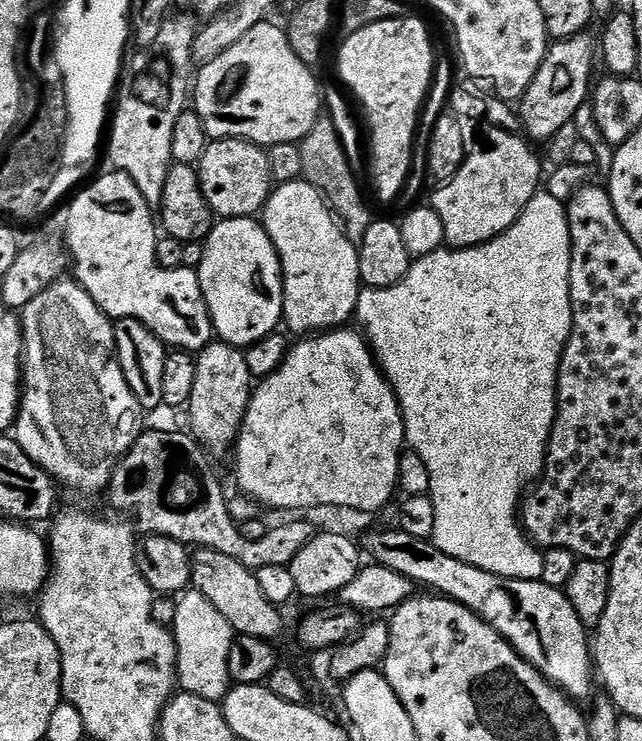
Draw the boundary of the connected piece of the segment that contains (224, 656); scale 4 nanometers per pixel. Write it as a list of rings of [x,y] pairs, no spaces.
[[[190,588],[177,601],[172,633],[176,640],[179,687],[185,692],[216,703],[223,701],[232,686],[229,678],[229,654],[236,637],[226,618],[222,617],[200,591]]]

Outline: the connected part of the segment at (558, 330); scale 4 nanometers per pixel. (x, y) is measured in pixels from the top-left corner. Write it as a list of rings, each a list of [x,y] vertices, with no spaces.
[[[537,194],[530,198],[518,222],[514,222],[514,226],[510,226],[510,230],[506,230],[498,238],[473,248],[445,246],[439,252],[413,259],[402,282],[389,288],[364,288],[356,303],[355,319],[360,320],[359,327],[375,355],[376,363],[384,372],[385,378],[391,382],[400,403],[404,415],[404,439],[407,447],[416,452],[418,458],[426,462],[426,470],[430,470],[430,495],[434,502],[432,543],[438,546],[438,550],[442,550],[442,554],[458,558],[458,562],[478,566],[478,570],[486,570],[490,574],[498,574],[511,580],[541,579],[544,552],[528,539],[523,527],[518,523],[518,509],[521,507],[522,497],[539,481],[544,470],[550,434],[556,421],[556,383],[560,373],[560,355],[563,354],[572,333],[572,239],[568,225],[568,210],[563,199],[560,201],[556,196],[544,195]]]

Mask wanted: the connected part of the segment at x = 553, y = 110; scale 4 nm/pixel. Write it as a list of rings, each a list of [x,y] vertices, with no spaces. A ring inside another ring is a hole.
[[[581,34],[571,36],[569,40],[553,43],[544,56],[538,74],[534,74],[534,82],[530,82],[524,99],[519,101],[520,116],[524,119],[523,131],[533,141],[552,140],[562,126],[575,121],[578,110],[589,99],[590,89],[594,84],[594,79],[592,80],[594,44],[593,41],[591,44],[586,37],[587,35]]]

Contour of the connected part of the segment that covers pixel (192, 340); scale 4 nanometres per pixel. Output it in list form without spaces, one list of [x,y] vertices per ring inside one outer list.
[[[108,170],[105,176],[98,177],[89,188],[83,188],[71,197],[72,205],[68,208],[66,251],[74,272],[76,268],[76,283],[87,290],[90,298],[94,298],[96,305],[108,317],[116,320],[134,318],[152,329],[156,337],[169,349],[199,354],[214,340],[212,319],[208,313],[206,298],[200,289],[200,278],[193,269],[163,268],[157,262],[158,220],[154,215],[153,205],[148,204],[146,198],[142,198],[142,190],[138,190],[138,186],[134,186],[134,182],[124,172]]]

